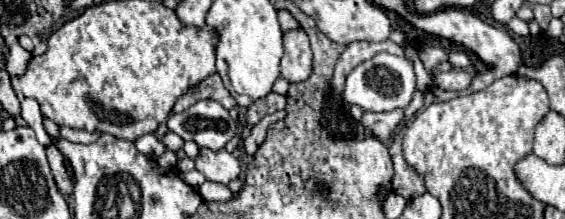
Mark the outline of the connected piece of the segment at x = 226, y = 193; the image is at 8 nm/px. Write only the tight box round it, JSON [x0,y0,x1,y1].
[200,181,234,201]

